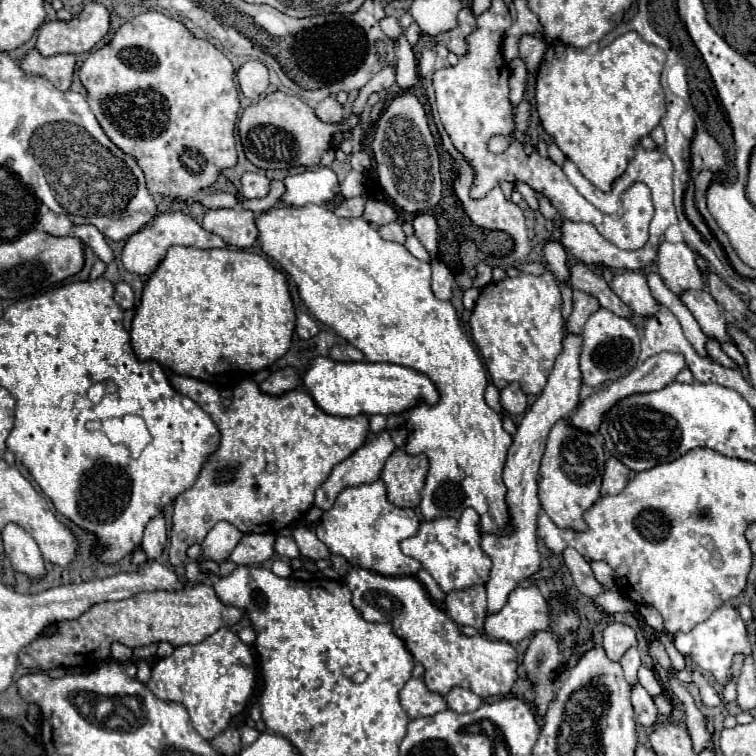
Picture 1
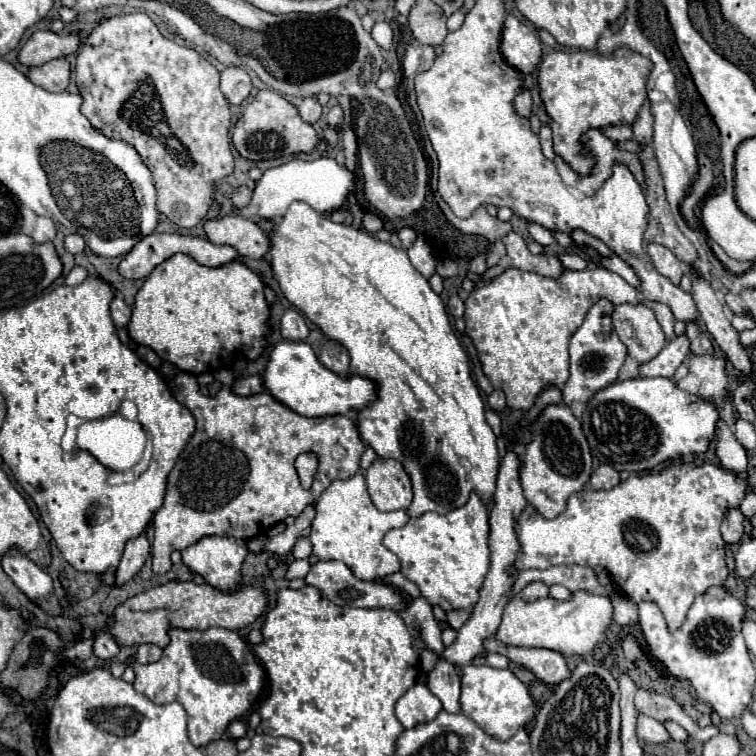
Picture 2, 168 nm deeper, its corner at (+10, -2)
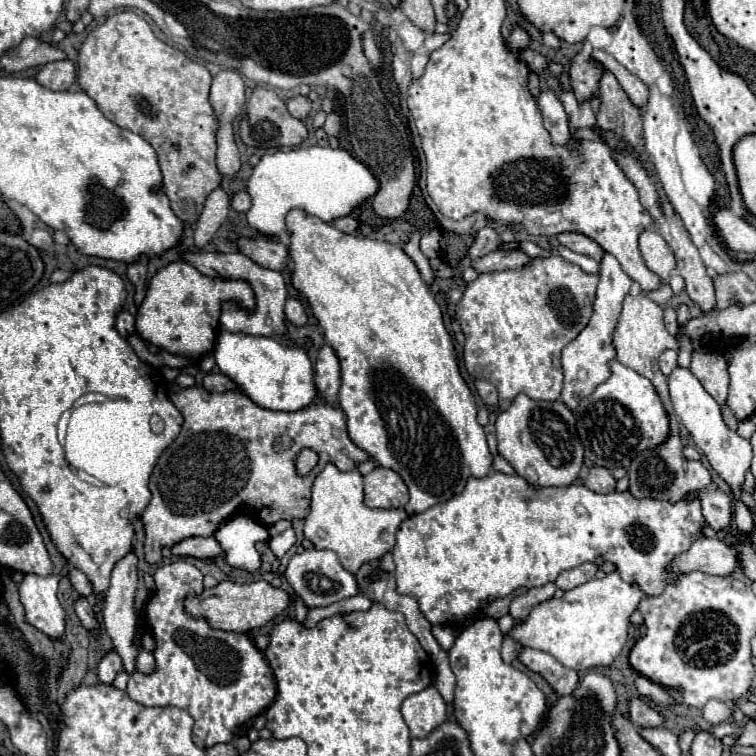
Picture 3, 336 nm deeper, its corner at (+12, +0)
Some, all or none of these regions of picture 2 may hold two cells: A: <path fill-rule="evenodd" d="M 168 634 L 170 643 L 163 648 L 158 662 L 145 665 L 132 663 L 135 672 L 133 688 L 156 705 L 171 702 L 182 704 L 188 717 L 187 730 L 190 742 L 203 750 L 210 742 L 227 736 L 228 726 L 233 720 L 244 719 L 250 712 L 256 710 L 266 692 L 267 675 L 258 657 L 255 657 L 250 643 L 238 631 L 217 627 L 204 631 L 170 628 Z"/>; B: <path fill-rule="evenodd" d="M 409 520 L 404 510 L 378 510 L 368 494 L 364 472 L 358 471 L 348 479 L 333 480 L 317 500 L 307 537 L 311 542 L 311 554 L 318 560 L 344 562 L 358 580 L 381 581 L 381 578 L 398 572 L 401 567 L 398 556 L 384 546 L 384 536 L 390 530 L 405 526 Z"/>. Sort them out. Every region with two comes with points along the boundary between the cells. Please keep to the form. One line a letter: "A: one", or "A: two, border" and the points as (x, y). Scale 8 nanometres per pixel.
A: one
B: one

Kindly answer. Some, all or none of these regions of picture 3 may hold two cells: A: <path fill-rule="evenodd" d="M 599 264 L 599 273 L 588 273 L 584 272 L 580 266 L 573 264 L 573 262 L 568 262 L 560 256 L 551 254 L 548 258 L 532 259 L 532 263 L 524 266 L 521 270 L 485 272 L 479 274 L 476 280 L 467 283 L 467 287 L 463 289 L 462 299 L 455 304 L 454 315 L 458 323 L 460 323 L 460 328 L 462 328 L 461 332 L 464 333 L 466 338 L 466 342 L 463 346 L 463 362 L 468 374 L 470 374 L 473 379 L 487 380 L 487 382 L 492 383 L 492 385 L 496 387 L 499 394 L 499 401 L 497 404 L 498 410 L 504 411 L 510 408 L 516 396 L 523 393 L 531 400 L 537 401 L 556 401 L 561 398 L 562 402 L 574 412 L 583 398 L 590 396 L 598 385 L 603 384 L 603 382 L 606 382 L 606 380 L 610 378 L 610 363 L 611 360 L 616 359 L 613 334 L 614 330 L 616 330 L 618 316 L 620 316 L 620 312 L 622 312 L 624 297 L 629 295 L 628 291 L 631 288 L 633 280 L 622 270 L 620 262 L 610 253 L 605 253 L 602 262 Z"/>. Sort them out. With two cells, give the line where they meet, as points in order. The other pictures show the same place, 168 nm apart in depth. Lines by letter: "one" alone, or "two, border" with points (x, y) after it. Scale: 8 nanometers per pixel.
A: two, border (599, 273), (591, 316), (584, 327), (560, 353), (560, 369), (562, 371), (560, 397)

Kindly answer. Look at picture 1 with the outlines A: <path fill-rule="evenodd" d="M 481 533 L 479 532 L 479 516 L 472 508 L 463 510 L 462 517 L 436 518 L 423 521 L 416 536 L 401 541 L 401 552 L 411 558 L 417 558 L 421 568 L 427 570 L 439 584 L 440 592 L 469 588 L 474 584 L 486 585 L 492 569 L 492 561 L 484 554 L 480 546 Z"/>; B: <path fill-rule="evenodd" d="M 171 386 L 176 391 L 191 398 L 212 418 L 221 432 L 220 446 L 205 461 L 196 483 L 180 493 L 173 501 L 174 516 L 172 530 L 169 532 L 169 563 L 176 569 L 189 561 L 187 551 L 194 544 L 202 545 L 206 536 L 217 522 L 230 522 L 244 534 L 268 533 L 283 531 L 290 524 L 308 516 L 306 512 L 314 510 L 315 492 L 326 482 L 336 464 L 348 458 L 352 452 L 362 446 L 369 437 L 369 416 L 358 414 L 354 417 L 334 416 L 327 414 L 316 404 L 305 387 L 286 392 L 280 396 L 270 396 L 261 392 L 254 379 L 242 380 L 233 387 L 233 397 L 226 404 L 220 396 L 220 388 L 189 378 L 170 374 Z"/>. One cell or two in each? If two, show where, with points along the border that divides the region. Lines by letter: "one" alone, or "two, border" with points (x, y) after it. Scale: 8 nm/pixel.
A: one
B: one

